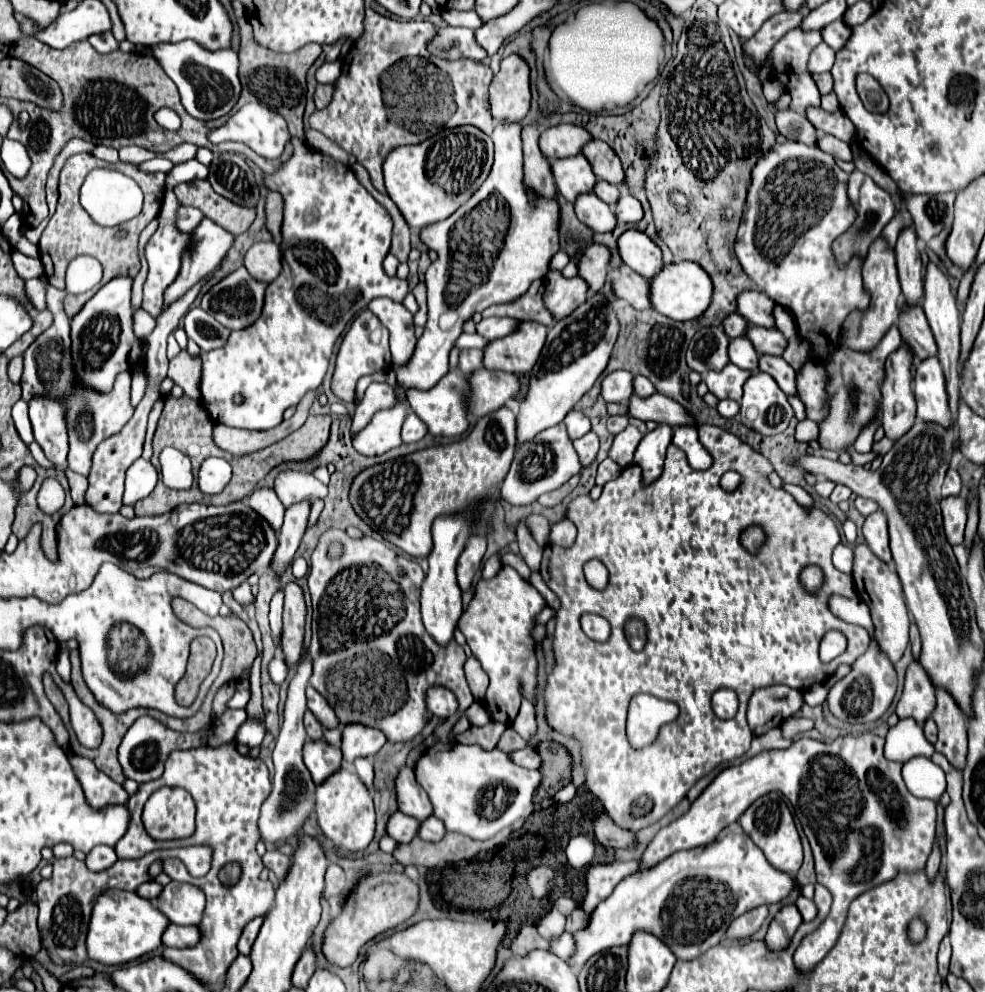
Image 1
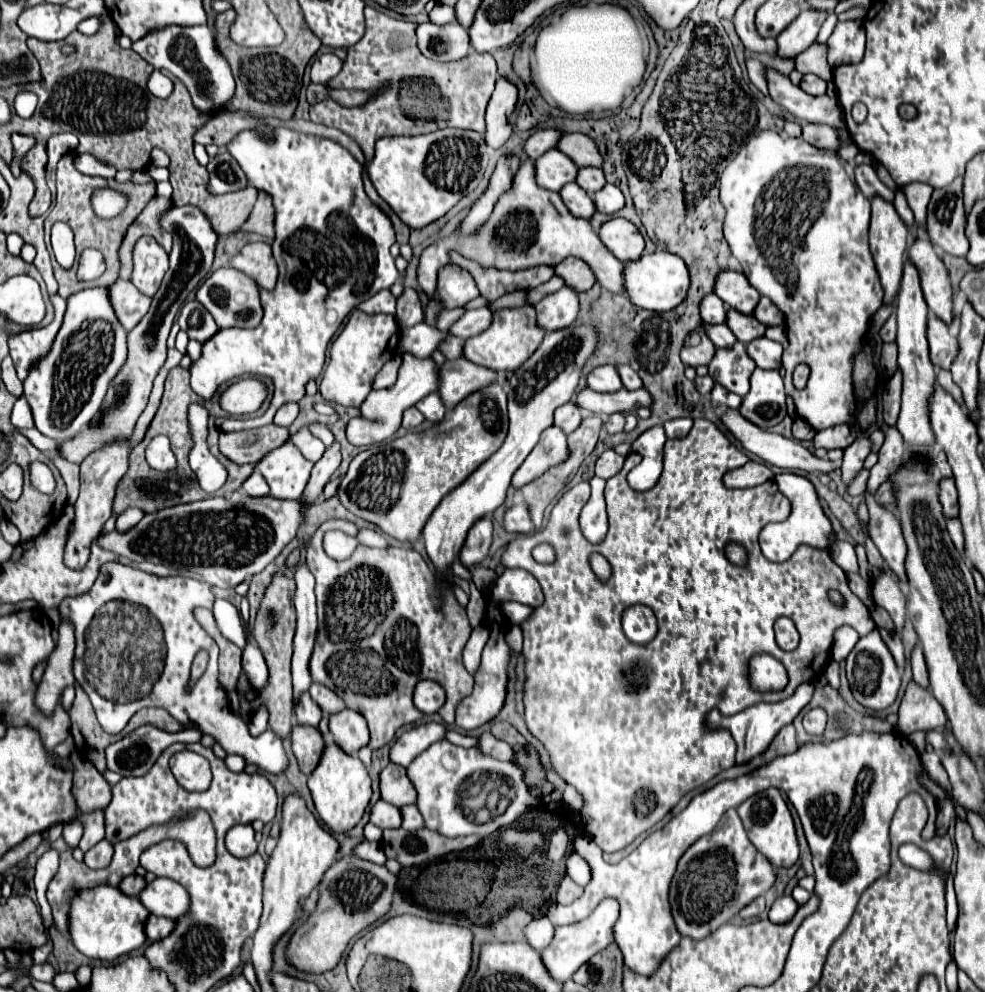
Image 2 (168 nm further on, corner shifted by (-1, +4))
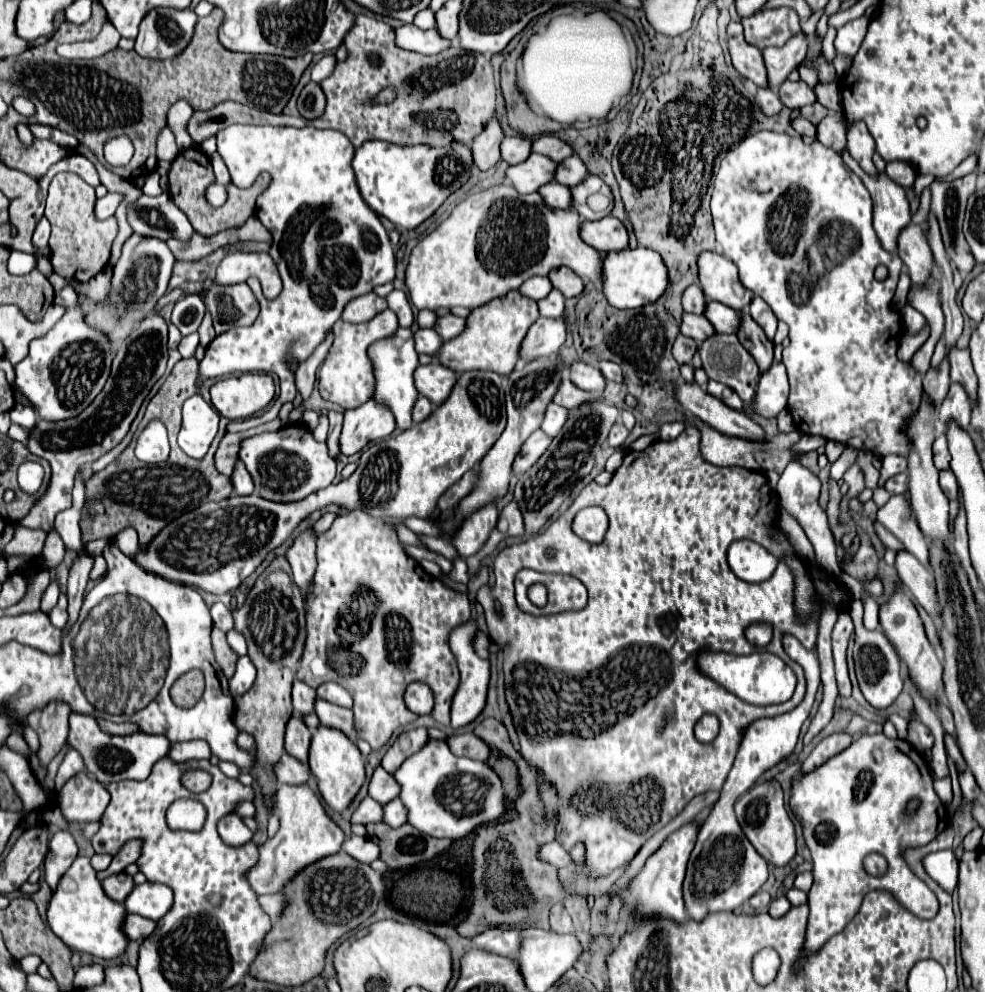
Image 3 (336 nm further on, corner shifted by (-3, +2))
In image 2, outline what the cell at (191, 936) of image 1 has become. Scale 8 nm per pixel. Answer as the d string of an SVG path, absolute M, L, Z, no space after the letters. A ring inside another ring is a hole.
M151 915L147 919L147 925L145 925L145 933L151 941L159 941L159 939L165 939L171 931L175 931L175 921L173 919L167 919L167 917L155 917Z

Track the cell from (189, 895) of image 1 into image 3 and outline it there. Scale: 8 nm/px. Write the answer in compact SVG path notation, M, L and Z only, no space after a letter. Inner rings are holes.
M141 883L135 885L125 899L127 913L137 913L141 917L159 921L173 905L173 891L161 883Z

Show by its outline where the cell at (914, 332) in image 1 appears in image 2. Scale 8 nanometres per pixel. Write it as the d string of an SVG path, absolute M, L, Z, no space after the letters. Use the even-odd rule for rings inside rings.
M931 311L927 317L927 341L931 363L941 369L949 369L951 361L957 357L957 337L951 335L949 327L939 321Z

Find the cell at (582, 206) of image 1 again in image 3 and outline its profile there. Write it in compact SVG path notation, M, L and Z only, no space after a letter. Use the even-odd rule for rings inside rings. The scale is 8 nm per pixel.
M549 183L549 185L543 185L541 189L541 197L545 199L545 203L553 209L569 209L569 203L571 203L571 193L569 193L569 187L565 185L559 185L559 183Z

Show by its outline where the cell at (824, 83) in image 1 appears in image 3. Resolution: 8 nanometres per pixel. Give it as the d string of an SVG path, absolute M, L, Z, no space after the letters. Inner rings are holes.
M785 81L781 87L779 87L779 99L785 107L789 109L801 109L805 105L811 105L815 103L815 93L811 87L807 87L803 81Z

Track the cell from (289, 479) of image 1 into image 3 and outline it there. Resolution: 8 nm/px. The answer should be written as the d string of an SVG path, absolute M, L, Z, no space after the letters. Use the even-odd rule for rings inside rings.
M289 423L279 431L267 431L247 437L247 441L241 441L239 459L245 463L247 471L253 477L255 493L259 497L267 497L269 501L281 503L301 501L307 495L329 487L337 471L337 463L329 455L327 443L315 441L305 423Z

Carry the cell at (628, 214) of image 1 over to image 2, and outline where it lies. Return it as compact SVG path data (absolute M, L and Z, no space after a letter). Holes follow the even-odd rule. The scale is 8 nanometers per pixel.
M615 185L603 187L601 191L597 191L593 195L593 199L595 199L595 205L597 205L599 213L613 215L613 213L617 213L617 211L621 211L625 207L625 197L619 191L619 187L615 187Z

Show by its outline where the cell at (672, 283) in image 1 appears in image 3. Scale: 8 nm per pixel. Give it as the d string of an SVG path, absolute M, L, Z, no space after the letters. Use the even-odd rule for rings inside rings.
M627 247L617 253L603 255L601 283L603 283L603 295L609 301L609 305L617 309L635 309L655 303L663 295L667 287L667 269L659 253L645 247L635 247L635 249Z

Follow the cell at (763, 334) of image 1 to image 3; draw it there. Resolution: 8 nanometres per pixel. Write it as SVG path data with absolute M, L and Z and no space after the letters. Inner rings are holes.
M709 301L705 303L705 313L703 313L709 323L715 327L717 333L737 333L739 327L739 311L721 305L719 301Z

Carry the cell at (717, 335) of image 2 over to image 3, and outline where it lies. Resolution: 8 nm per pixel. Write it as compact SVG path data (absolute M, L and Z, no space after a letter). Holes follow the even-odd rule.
M683 313L683 319L681 319L681 335L693 337L697 343L701 343L707 337L711 337L713 333L715 333L715 329L713 329L713 325L705 317L693 315L693 313Z

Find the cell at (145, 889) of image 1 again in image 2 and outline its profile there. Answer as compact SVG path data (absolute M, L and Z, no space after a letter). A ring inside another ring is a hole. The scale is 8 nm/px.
M129 875L129 877L125 877L125 879L121 881L119 889L121 889L125 895L139 897L139 893L143 891L143 887L145 887L145 885L147 885L147 883L145 883L145 879L143 879L143 877L139 877L139 875Z

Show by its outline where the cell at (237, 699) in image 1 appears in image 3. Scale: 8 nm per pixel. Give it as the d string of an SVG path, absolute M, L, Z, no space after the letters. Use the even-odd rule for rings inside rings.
M213 605L211 609L211 615L213 615L213 625L223 629L223 631L229 631L233 629L233 617L231 617L231 609L227 609L225 605Z

